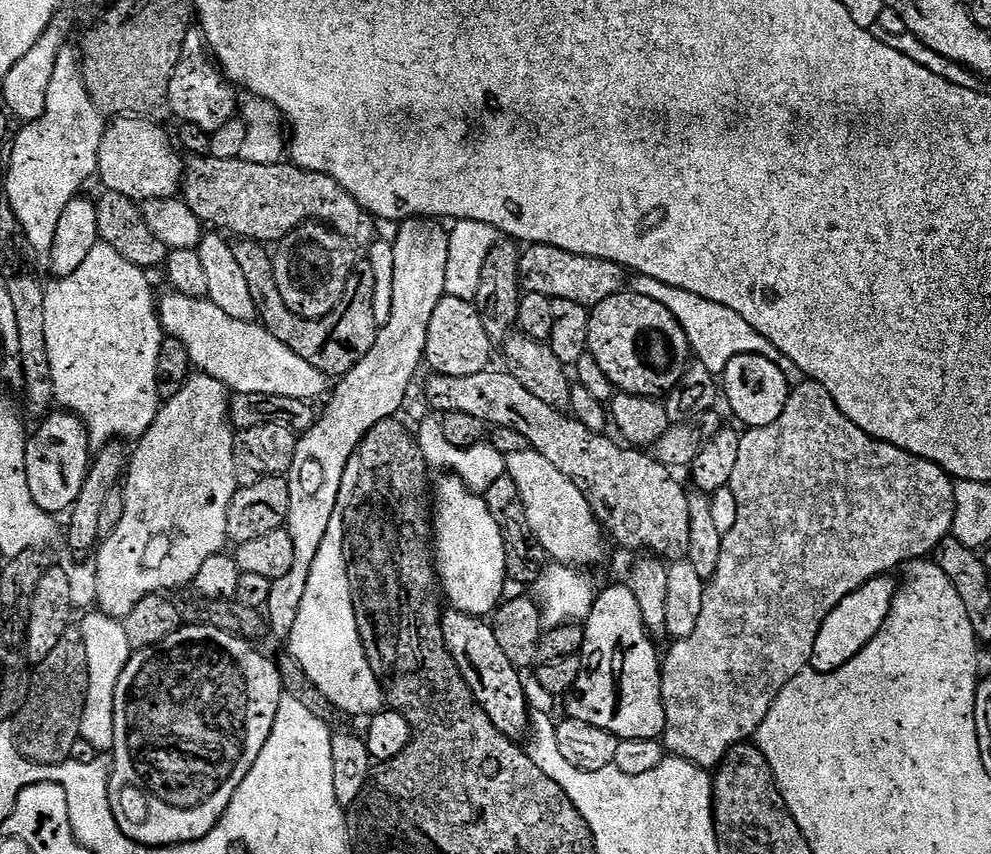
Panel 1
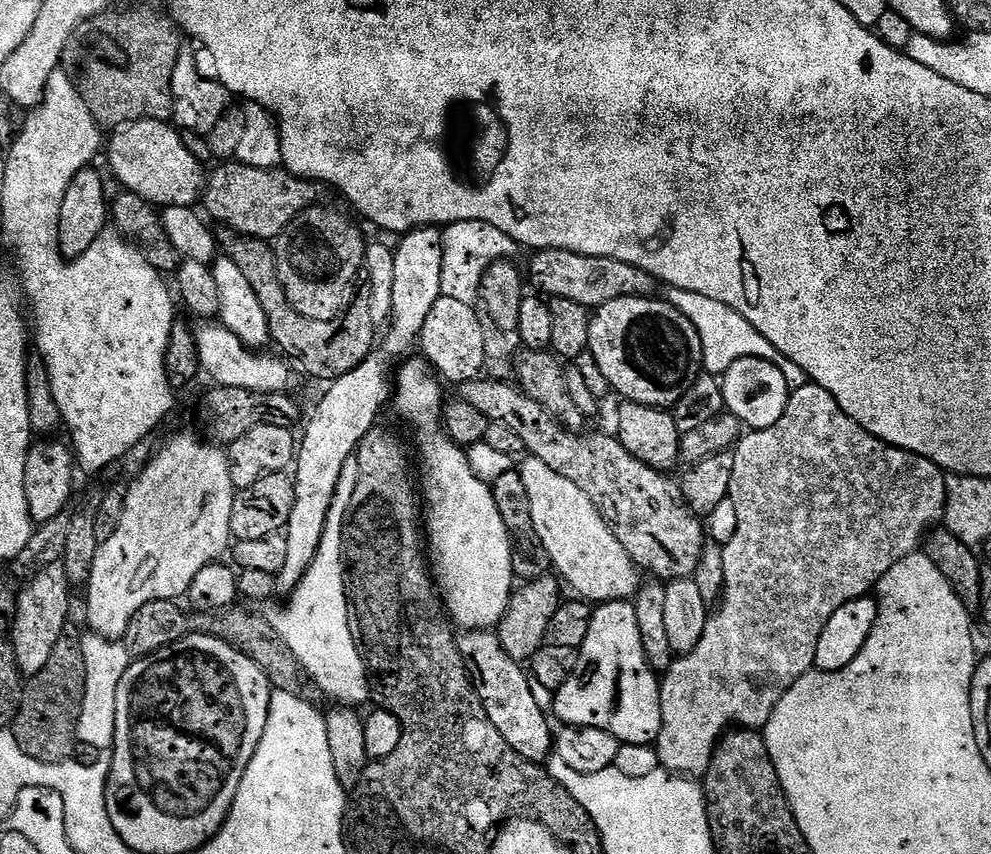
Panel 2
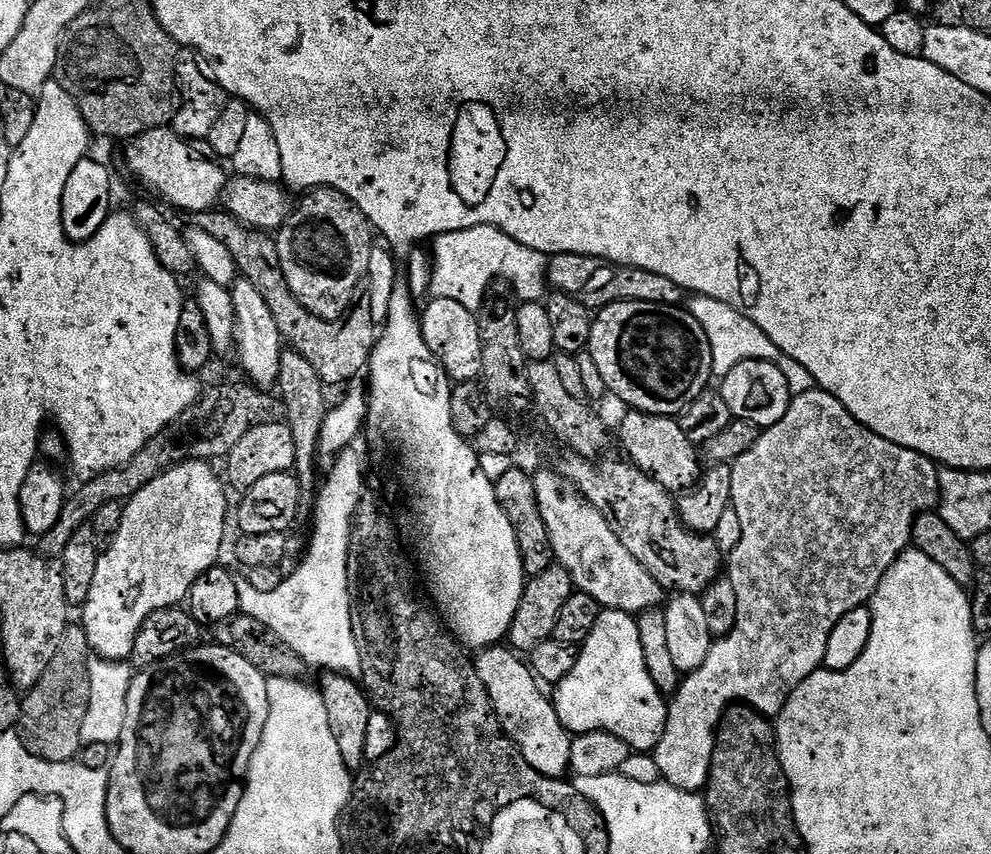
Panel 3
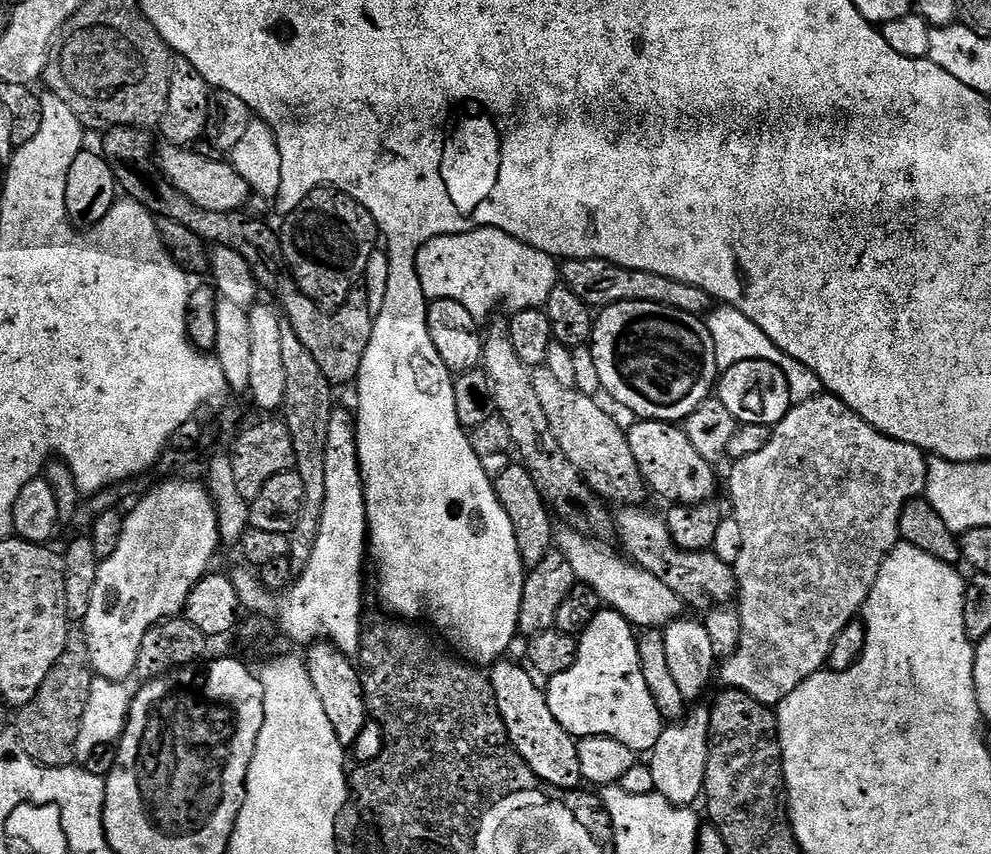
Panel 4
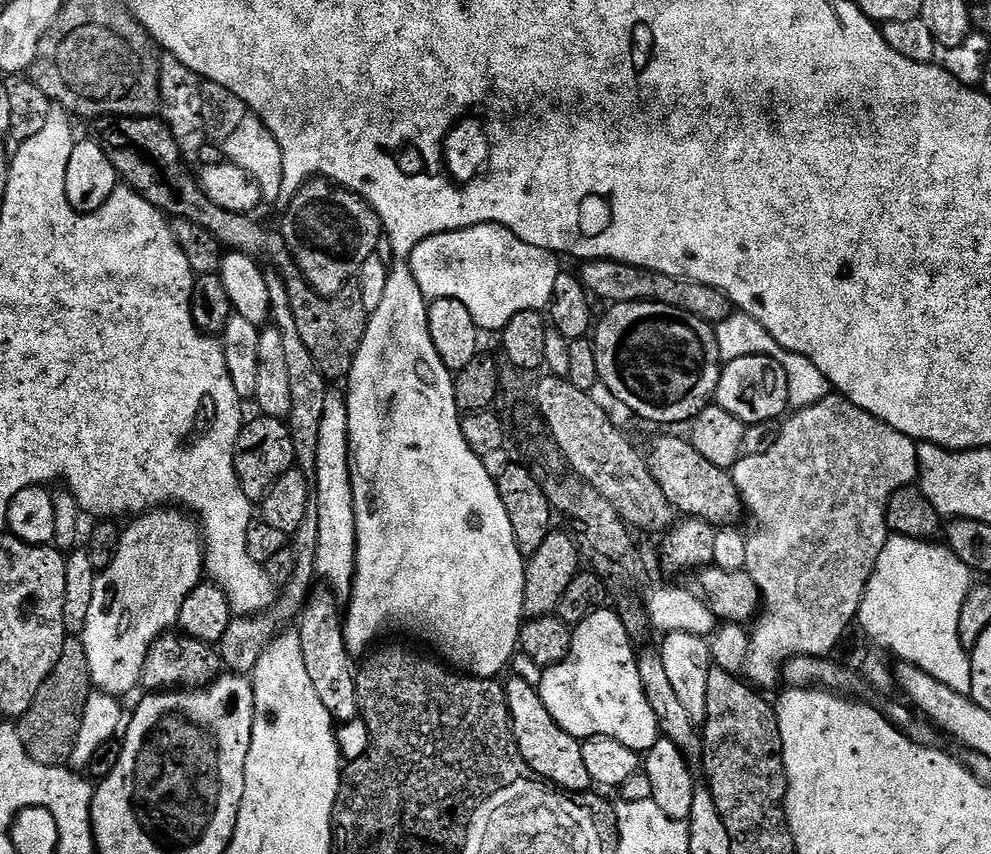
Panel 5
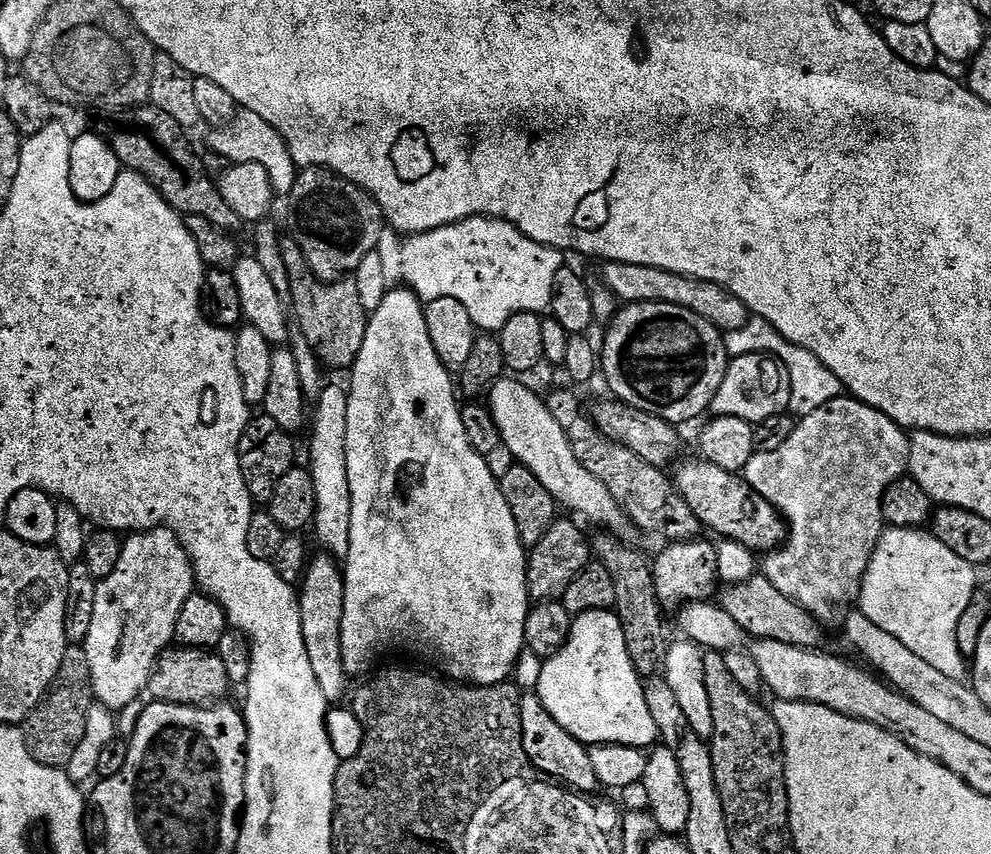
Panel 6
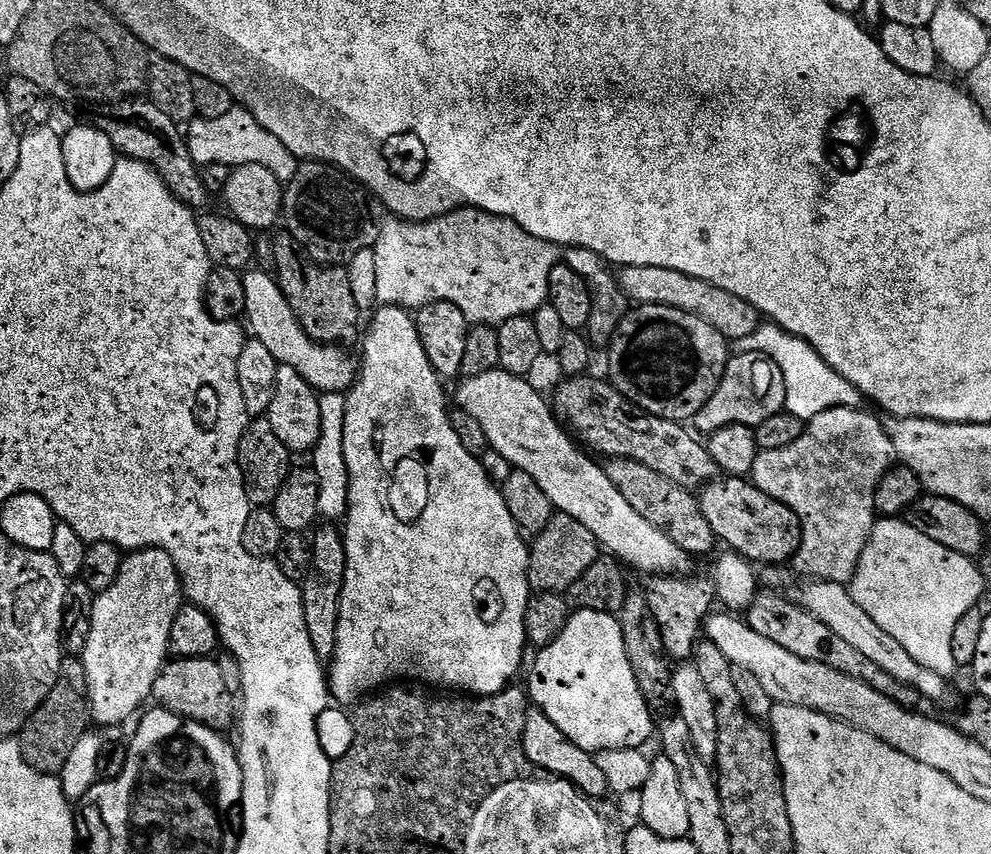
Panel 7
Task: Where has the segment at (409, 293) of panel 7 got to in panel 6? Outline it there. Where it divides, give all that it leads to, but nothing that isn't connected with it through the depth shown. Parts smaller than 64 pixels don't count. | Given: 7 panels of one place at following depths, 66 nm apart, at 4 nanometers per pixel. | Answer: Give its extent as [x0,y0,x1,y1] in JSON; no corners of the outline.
[378,216,566,334]

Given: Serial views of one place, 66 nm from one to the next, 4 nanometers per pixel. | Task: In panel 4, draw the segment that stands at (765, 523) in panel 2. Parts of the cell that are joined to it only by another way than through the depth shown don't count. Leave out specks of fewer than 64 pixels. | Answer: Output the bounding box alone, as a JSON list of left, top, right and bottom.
[650,394,929,805]

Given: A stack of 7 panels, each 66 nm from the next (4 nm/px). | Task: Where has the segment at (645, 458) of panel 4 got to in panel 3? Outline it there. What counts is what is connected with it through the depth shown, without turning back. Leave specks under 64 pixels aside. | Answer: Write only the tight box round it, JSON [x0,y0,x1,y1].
[620,410,702,494]

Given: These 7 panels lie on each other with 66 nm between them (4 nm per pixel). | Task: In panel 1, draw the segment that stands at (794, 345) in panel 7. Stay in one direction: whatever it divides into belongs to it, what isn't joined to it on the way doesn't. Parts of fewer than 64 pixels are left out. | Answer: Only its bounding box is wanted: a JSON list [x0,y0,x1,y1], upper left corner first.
[631,275,806,389]

